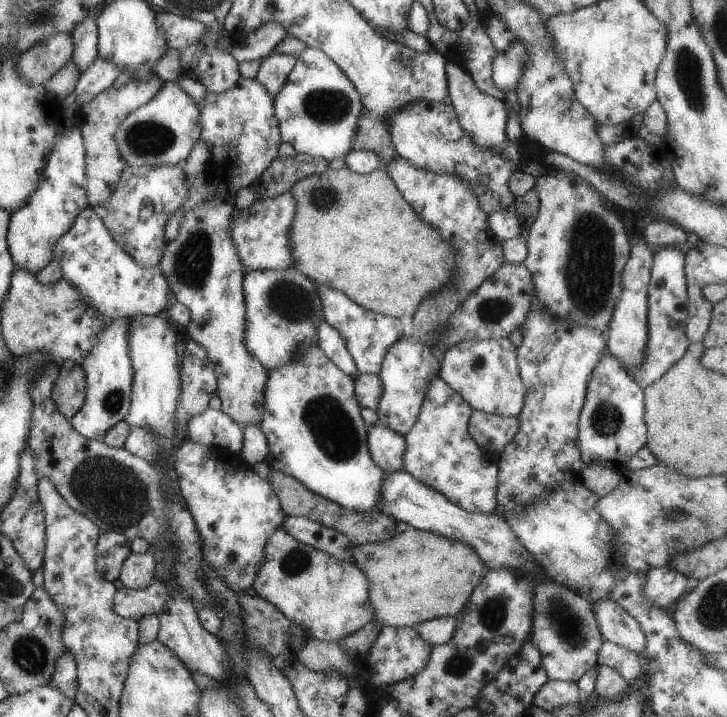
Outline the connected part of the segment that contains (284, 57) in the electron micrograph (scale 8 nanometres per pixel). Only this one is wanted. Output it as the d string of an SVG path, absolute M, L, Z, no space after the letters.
M274 51L261 60L254 78L274 97L286 84L290 72L297 63L297 57Z

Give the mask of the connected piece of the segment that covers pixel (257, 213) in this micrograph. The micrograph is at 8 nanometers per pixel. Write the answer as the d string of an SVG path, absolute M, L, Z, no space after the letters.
M288 191L273 199L258 199L248 209L241 209L231 228L231 240L235 242L244 271L264 269L284 270L295 265L291 255L289 236L295 217L295 198Z

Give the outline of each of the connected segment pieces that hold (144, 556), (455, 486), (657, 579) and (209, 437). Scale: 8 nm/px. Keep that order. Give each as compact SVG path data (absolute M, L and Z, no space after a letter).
M152 552L130 553L121 566L119 579L124 587L134 589L145 589L154 582L155 558Z
M439 376L427 390L417 421L404 435L404 470L417 481L442 493L450 502L473 513L494 513L497 509L499 466L489 459L470 436L468 425L473 408Z
M670 564L651 568L646 574L644 597L659 607L673 607L693 586L691 578Z
M208 407L201 415L190 419L188 436L195 443L211 446L212 449L226 448L240 454L243 447L243 428L222 410Z

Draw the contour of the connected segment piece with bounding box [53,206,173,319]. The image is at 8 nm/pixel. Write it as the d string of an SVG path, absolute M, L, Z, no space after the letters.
M88 206L76 217L74 224L65 235L60 237L55 246L53 259L60 259L63 277L80 292L83 301L94 307L100 314L108 319L128 319L136 315L157 315L162 310L168 310L173 300L169 280L163 276L161 266L156 265L149 269L140 266L131 256L115 241L110 231L104 226L98 210Z

